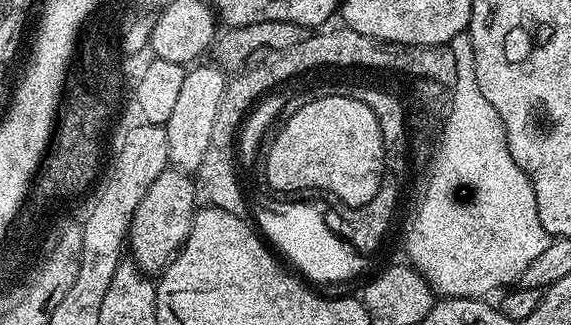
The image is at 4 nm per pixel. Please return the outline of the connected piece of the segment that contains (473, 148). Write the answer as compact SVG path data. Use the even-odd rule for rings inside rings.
M457 36L450 42L457 54L457 92L455 108L442 139L443 148L434 177L431 179L430 195L423 204L422 213L414 224L414 231L405 241L410 265L431 285L436 295L445 298L483 298L494 290L502 291L518 283L519 277L545 252L549 241L547 229L539 219L537 196L529 176L513 160L507 147L504 125L497 110L493 108L477 84L476 57L473 56L472 38Z

